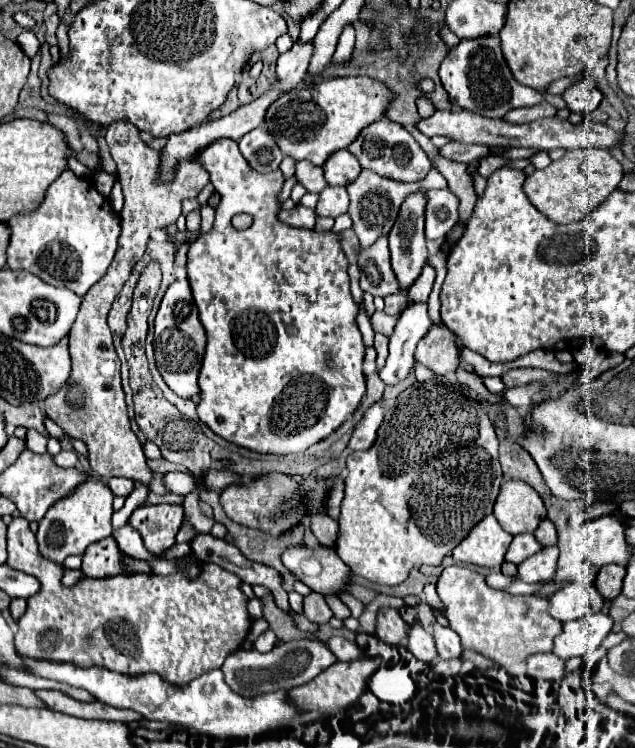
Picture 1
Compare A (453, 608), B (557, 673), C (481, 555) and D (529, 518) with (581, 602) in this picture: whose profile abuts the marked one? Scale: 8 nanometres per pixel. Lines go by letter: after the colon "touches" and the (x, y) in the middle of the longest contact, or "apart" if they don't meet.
A: touches (550, 614)
B: apart
C: apart
D: apart

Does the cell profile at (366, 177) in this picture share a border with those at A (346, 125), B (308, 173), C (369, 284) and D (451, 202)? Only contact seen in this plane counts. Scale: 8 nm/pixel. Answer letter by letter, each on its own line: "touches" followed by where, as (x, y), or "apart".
A: apart
B: apart
C: touches (374, 242)
D: touches (437, 188)

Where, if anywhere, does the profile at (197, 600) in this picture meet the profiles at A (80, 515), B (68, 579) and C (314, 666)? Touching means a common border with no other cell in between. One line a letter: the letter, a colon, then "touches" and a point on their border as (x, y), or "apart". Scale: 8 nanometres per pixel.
A: touches (42, 556)
B: touches (71, 585)
C: touches (229, 655)

